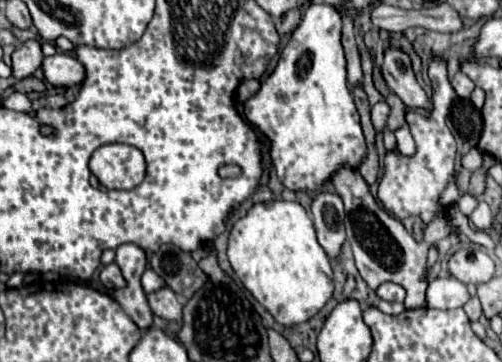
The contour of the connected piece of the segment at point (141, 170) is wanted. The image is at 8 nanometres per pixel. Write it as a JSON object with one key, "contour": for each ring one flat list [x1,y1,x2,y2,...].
{"contour":[[105,144,91,156,89,168,105,188,131,190,145,176,145,158,133,146]]}

